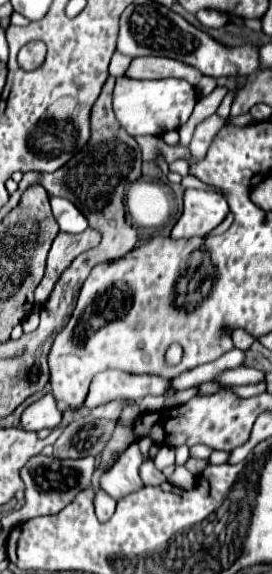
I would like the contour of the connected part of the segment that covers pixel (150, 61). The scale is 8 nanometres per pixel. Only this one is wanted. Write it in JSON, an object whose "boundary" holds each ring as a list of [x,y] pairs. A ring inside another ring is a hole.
{"boundary":[[[138,57],[138,59],[132,59],[126,75],[132,79],[180,77],[180,79],[186,79],[194,87],[202,79],[202,73],[196,67],[190,67],[186,63],[178,63],[176,59],[170,59],[170,57]]]}

